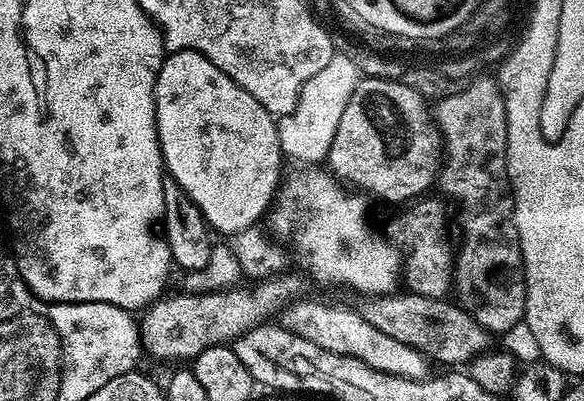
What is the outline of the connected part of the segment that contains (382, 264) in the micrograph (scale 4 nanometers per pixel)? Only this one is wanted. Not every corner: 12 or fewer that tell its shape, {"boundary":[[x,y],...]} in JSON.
{"boundary":[[304,167],[279,182],[271,236],[314,280],[397,292],[401,254],[359,192]]}

